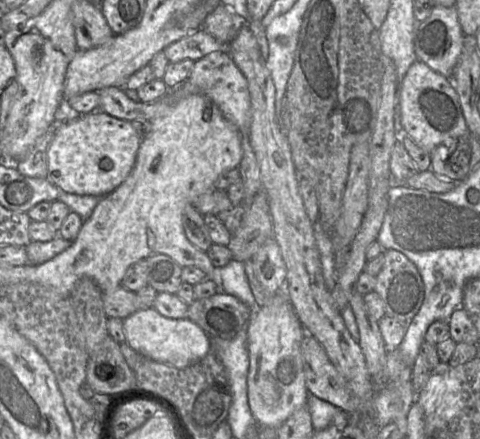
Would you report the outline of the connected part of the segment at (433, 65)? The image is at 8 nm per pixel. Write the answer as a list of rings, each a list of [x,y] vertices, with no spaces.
[[[434,5],[431,15],[426,20],[416,22],[413,40],[417,59],[433,71],[451,79],[464,44],[464,33],[458,20],[456,7]]]

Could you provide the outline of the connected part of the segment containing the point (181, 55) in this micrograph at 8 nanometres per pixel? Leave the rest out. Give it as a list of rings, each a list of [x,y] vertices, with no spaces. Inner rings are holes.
[[[199,29],[186,37],[173,42],[164,48],[169,62],[179,62],[185,59],[197,61],[211,52],[225,50],[226,45],[217,41],[203,29]]]

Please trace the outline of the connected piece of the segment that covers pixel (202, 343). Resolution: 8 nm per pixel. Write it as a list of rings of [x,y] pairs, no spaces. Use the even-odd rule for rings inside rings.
[[[153,307],[142,308],[123,319],[126,342],[139,354],[159,363],[182,369],[203,359],[211,351],[211,338],[188,318],[170,319]]]

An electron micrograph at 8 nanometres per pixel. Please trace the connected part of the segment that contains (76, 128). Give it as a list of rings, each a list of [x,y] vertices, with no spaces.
[[[101,110],[93,111],[84,115],[73,114],[71,112],[71,118],[69,118],[68,121],[65,121],[65,123],[59,124],[54,138],[48,148],[48,173],[46,178],[51,183],[53,183],[59,190],[63,190],[67,193],[78,195],[106,196],[107,194],[113,192],[116,188],[118,188],[132,171],[136,161],[136,156],[141,140],[142,138],[137,134],[136,130],[133,128],[130,121],[113,117]]]

